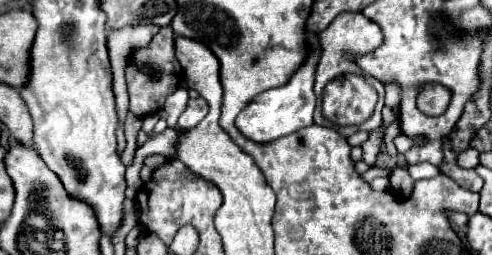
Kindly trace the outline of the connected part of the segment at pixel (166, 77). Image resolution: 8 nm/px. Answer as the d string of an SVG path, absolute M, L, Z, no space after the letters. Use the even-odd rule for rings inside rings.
M163 27L153 37L149 47L135 51L133 57L131 57L131 63L129 63L125 75L127 75L127 85L129 85L129 97L131 97L131 107L129 109L137 117L147 117L147 115L155 113L157 109L161 109L165 99L177 89L177 85L181 81L183 71L181 71L181 65L177 63L173 41L175 41L173 29Z

